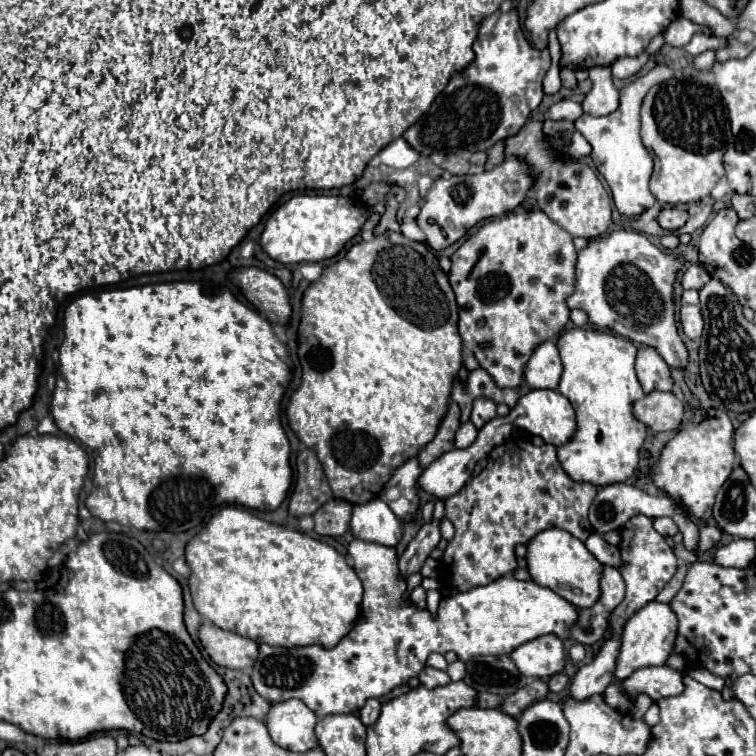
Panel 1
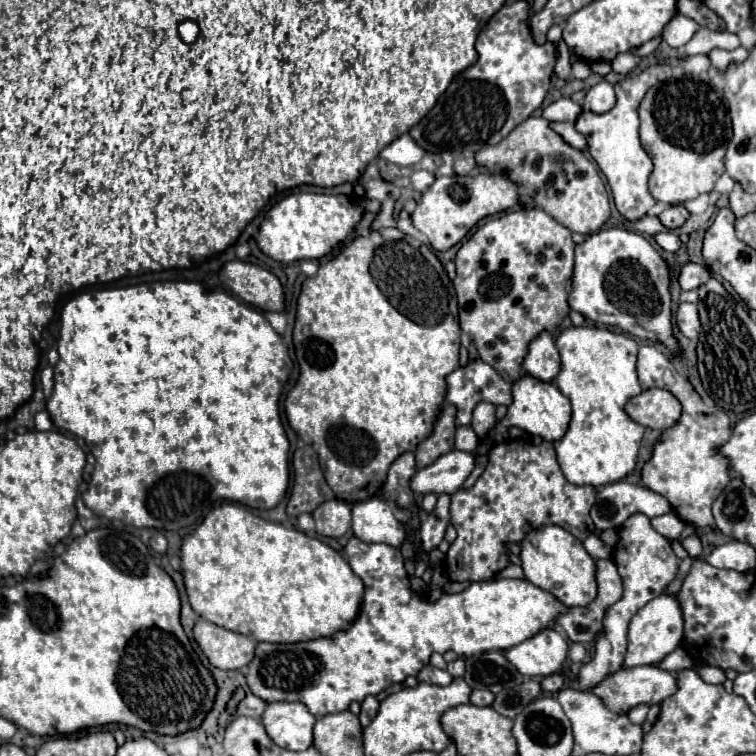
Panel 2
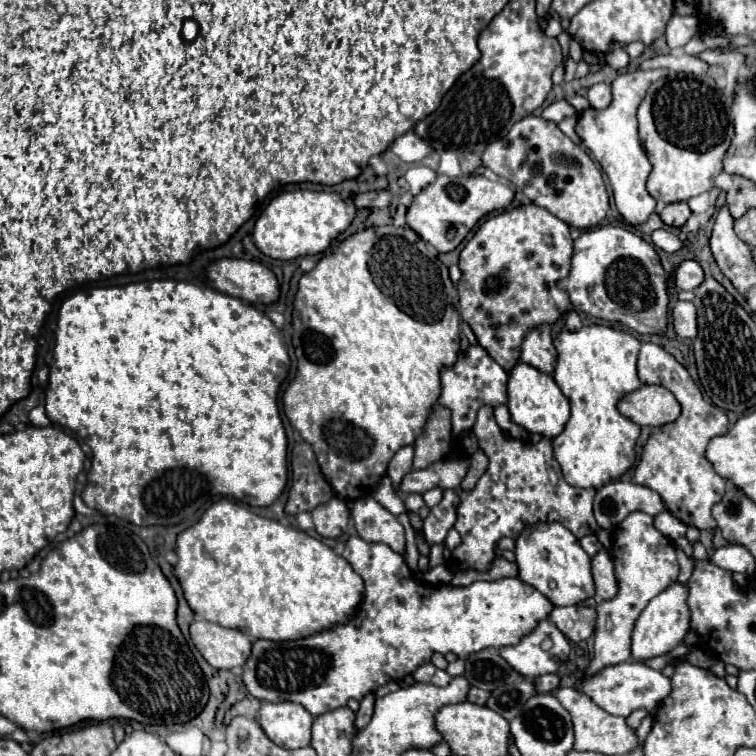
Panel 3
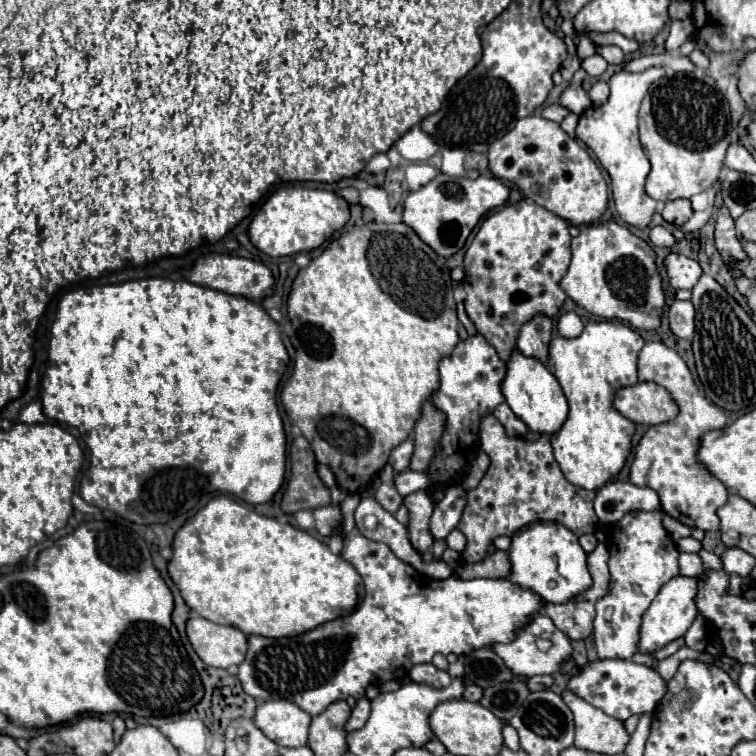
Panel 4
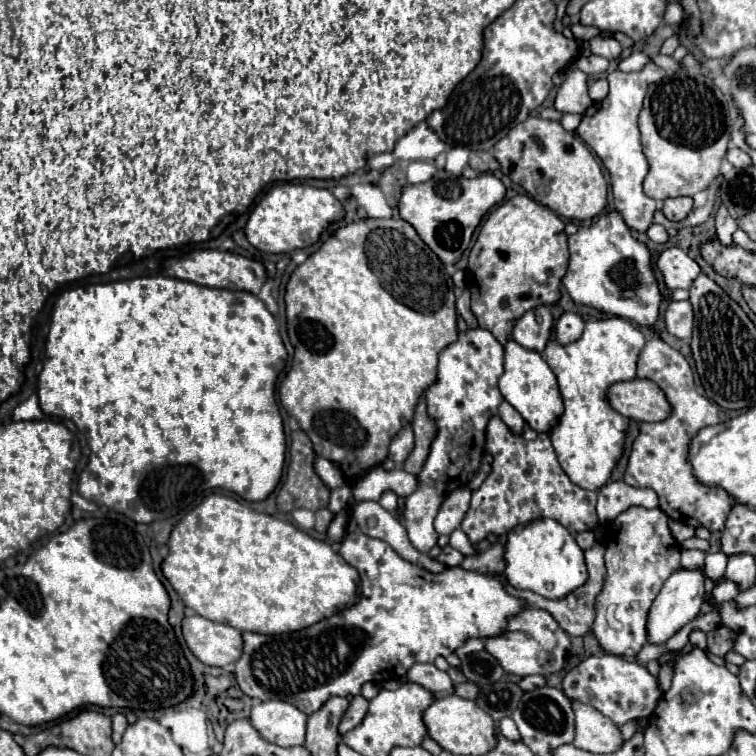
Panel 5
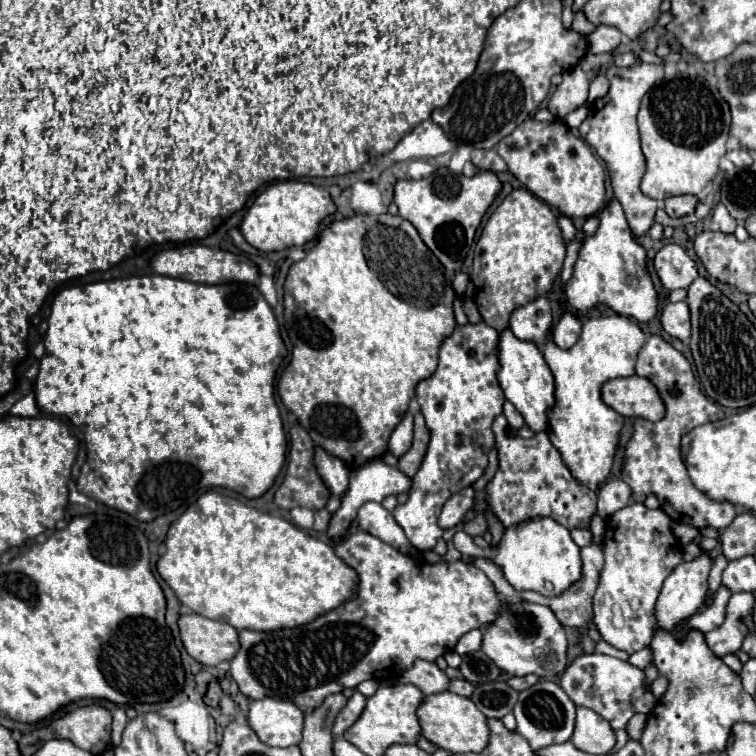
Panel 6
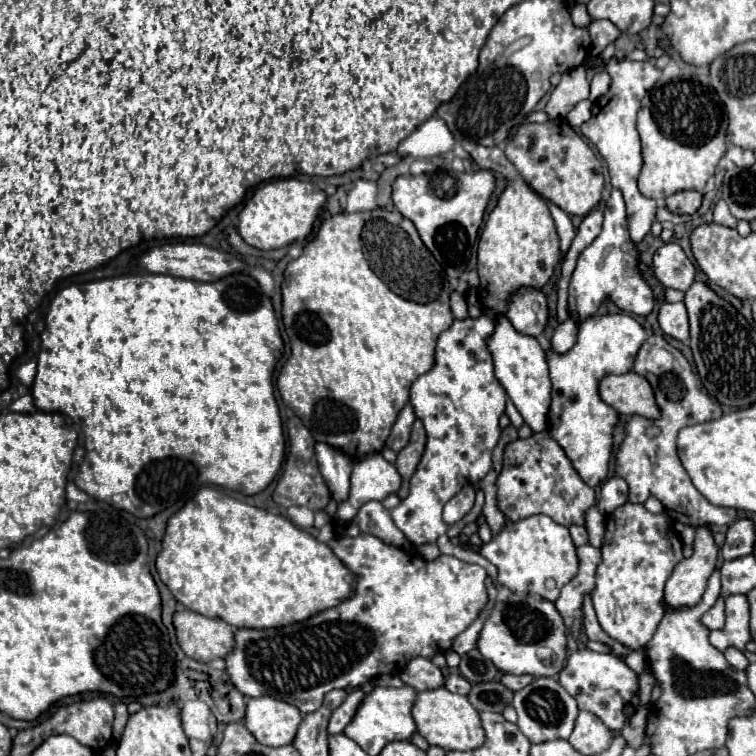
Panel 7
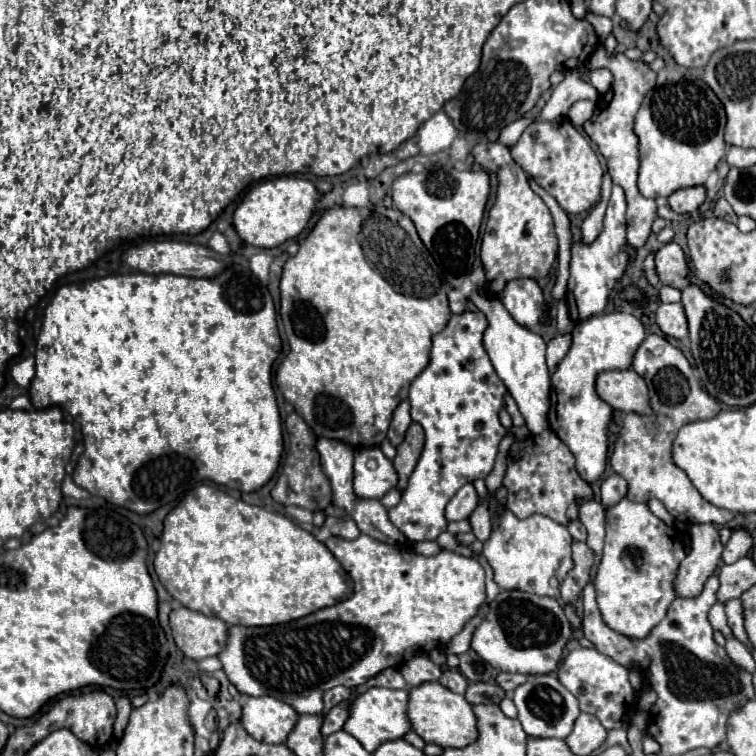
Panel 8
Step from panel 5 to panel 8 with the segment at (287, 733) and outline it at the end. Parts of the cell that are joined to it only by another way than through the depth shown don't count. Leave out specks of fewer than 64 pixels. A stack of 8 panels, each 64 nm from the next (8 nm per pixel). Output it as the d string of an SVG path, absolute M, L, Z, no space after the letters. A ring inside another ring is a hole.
M258 696L246 698L240 722L252 738L268 744L282 744L296 720L296 710L286 702L272 696Z

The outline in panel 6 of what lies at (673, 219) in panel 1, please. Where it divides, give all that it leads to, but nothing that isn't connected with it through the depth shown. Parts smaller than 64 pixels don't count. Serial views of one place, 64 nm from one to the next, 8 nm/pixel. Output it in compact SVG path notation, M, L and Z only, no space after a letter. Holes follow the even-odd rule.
M682 194L682 196L672 196L666 200L666 212L668 216L686 216L692 214L698 206L698 198L692 194Z

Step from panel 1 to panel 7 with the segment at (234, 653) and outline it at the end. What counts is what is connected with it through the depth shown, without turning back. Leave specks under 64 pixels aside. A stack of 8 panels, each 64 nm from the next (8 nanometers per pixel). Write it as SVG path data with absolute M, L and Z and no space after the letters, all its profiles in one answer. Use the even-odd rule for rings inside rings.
M192 610L174 612L174 630L186 656L208 662L224 658L234 644L234 628L220 618L206 618Z

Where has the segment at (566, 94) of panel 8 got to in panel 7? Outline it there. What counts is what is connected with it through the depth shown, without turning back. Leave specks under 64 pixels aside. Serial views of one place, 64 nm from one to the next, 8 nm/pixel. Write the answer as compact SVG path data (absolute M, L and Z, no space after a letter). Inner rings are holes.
M582 66L572 68L570 72L562 74L560 84L552 90L552 96L544 108L548 118L564 118L580 100L590 96L590 84L586 80L586 72Z

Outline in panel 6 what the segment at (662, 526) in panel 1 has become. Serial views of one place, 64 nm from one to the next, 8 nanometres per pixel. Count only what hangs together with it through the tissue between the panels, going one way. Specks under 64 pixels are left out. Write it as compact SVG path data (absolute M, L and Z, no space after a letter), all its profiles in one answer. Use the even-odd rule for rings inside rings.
M678 522L672 524L672 530L674 530L674 534L678 536L678 540L680 540L684 546L690 544L690 542L694 542L694 540L698 540L698 536L700 536L700 532L698 532L694 526L678 524Z

